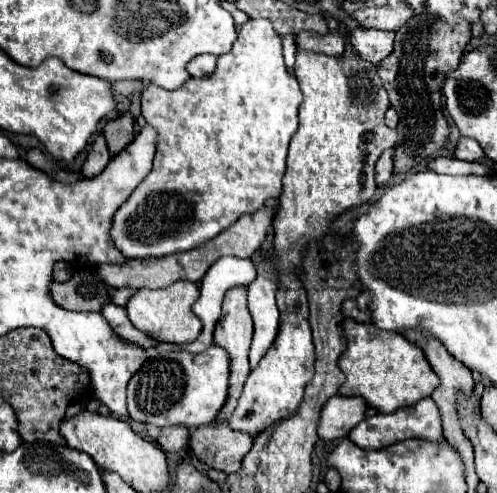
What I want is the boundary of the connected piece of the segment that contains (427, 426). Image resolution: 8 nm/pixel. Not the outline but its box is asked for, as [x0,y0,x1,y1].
[348,398,444,450]

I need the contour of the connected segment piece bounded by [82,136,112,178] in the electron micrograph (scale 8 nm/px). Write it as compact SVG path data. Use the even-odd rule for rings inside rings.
M98 136L94 140L94 144L92 144L92 150L88 154L86 164L82 166L82 176L84 178L96 178L106 168L106 164L110 162L110 158L112 156L110 156L110 152L108 152L108 148L104 144L104 138Z

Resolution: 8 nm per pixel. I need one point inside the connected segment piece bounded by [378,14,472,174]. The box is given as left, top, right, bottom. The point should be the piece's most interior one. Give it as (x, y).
(426, 49)

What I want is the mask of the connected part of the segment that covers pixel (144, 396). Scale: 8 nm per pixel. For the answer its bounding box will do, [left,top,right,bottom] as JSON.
[128,344,230,428]

